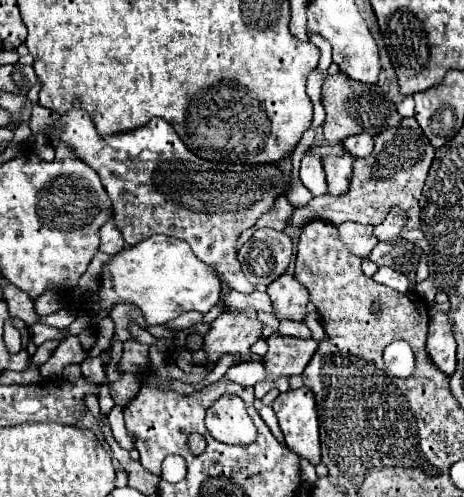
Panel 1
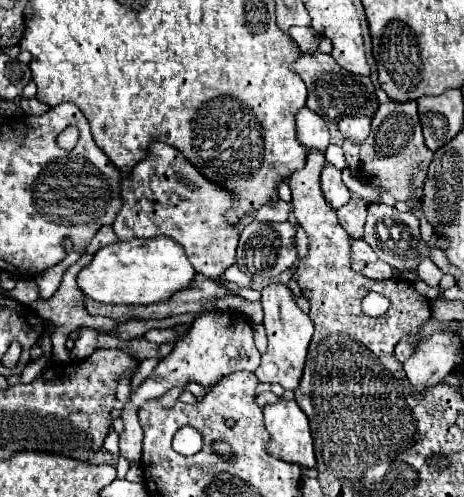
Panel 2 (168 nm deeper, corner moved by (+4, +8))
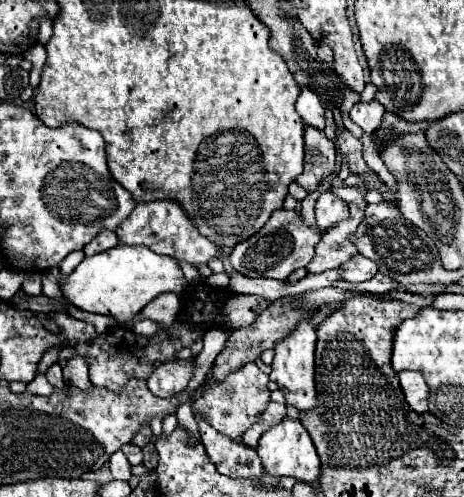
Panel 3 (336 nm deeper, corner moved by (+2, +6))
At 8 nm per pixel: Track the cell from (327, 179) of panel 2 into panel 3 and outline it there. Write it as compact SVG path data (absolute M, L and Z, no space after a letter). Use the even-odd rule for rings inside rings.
M325 188L317 198L315 216L317 216L317 226L321 230L327 230L337 222L349 218L349 204L341 200L335 192L331 192L331 188Z

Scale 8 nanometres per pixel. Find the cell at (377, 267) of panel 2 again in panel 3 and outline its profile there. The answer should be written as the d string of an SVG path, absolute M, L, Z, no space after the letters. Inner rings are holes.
M359 254L359 256L351 258L347 264L343 264L341 270L343 270L341 280L359 284L359 282L365 282L365 280L371 280L377 274L377 264Z

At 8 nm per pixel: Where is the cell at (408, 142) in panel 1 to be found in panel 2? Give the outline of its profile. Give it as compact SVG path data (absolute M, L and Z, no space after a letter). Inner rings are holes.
M415 102L379 104L373 116L371 134L361 146L361 168L365 182L377 186L383 192L393 194L395 200L405 202L409 194L415 192L415 186L423 186L427 166L431 164L431 160L433 152L427 150L427 146L423 144L417 104Z

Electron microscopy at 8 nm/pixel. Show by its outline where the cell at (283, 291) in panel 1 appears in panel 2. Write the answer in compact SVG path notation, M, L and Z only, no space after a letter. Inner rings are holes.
M271 284L261 292L261 302L265 310L263 326L267 330L269 348L261 356L261 366L257 368L259 382L281 384L285 390L295 390L303 376L303 366L307 358L307 348L313 336L313 320L301 312L301 308L293 300L293 292L283 284Z

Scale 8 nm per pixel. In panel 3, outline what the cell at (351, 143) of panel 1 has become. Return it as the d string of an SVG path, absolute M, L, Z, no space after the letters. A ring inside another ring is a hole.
M371 100L371 102L359 102L357 106L351 108L349 112L349 118L363 128L365 134L373 134L377 130L377 126L381 124L381 116L383 116L385 108L377 102L377 100Z

